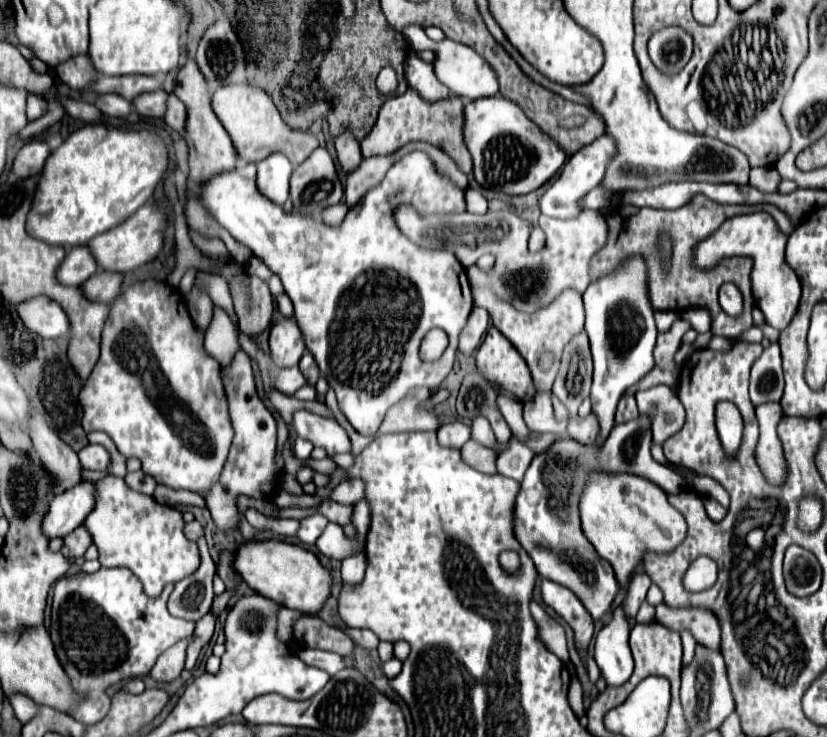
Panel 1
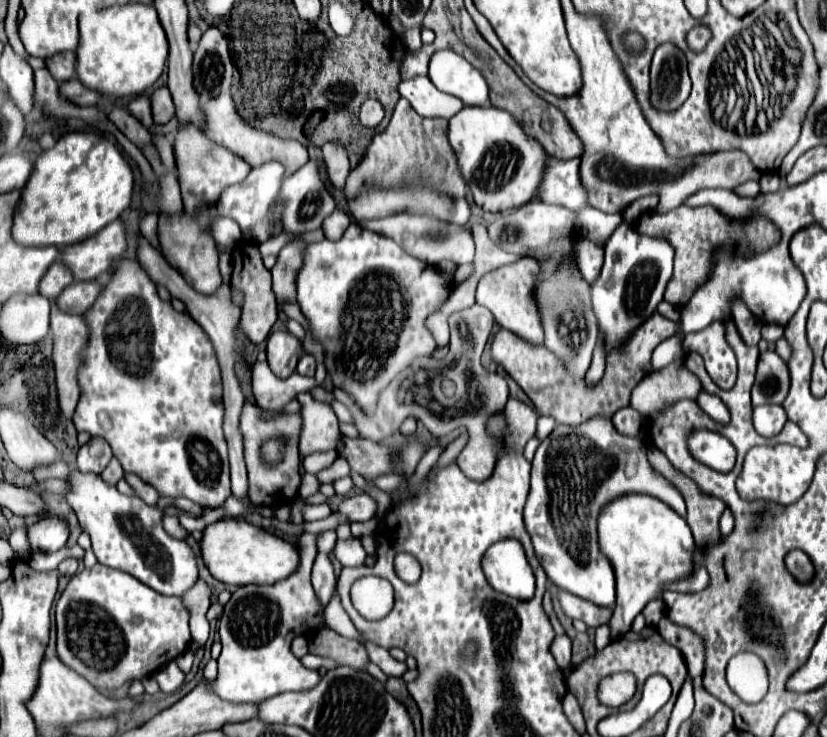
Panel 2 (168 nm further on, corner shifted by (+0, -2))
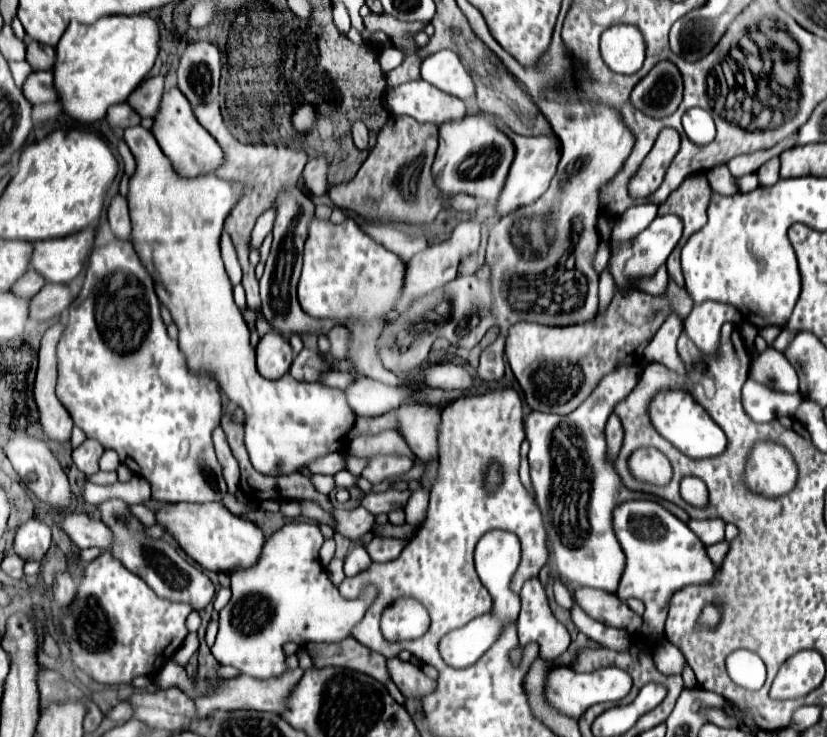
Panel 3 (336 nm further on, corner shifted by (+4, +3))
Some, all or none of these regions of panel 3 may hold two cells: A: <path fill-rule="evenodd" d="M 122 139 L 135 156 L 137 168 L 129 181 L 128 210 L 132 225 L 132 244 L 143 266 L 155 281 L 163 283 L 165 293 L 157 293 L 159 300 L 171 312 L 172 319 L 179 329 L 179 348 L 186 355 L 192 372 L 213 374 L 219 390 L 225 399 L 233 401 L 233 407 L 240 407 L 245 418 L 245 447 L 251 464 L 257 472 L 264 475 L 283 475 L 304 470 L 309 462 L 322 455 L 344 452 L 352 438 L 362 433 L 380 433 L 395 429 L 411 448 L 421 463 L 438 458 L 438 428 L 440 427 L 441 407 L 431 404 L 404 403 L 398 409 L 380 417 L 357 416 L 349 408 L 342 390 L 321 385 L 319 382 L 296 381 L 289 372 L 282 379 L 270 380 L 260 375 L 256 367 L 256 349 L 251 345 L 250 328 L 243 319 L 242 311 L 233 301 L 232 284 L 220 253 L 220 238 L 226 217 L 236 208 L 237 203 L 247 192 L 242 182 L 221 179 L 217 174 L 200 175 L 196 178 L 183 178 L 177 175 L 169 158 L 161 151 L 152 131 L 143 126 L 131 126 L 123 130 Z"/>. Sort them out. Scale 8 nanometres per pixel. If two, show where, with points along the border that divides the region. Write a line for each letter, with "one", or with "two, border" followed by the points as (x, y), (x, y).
A: one

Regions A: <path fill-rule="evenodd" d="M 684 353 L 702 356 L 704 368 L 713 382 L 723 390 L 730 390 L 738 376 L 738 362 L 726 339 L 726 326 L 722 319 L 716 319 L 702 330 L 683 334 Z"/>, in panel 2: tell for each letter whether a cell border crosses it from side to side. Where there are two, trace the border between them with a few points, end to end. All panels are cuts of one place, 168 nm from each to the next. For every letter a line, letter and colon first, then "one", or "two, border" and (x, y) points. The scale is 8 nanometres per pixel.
A: one

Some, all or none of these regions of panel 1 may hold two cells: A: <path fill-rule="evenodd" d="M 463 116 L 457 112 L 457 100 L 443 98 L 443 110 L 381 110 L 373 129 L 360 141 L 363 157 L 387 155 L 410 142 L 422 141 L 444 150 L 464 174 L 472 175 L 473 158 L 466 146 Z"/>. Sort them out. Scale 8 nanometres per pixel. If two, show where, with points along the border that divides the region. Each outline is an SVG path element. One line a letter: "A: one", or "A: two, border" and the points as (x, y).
A: one

